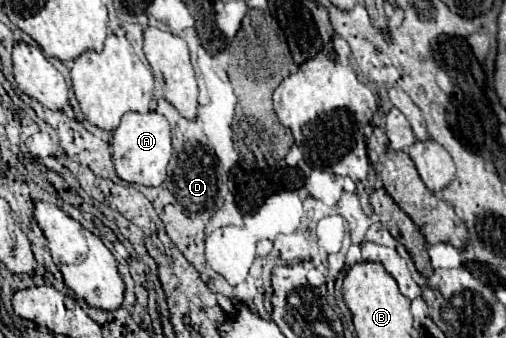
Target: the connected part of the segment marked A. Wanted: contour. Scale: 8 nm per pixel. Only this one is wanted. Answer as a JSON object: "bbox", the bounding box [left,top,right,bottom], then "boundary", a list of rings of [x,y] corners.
{"bbox":[112,112,172,186],"boundary":[[[128,112],[122,116],[120,126],[114,130],[112,140],[112,162],[116,174],[130,184],[142,186],[160,186],[166,178],[166,166],[172,156],[172,142],[170,142],[170,126],[168,120],[158,112]]]}

